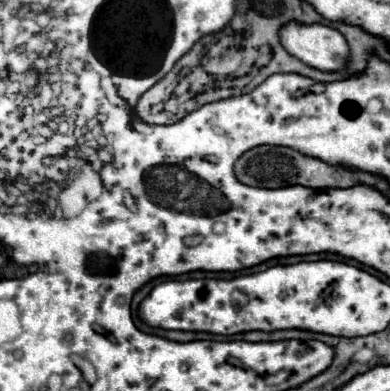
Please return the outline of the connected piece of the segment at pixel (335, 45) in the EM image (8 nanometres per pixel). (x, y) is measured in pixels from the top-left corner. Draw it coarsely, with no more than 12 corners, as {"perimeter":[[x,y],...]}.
{"perimeter":[[286,24],[292,56],[326,72],[350,56],[344,36],[324,24]]}

